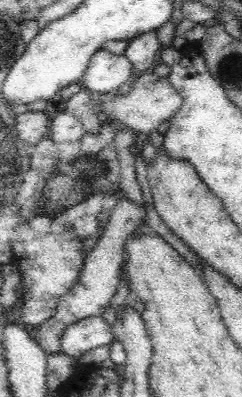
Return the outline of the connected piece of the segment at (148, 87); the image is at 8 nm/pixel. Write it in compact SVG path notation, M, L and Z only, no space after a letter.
M146 71L134 81L134 87L130 89L128 95L115 93L111 99L100 102L99 106L92 100L92 106L97 107L98 111L104 111L110 119L116 119L137 132L140 137L145 137L154 129L156 130L160 124L171 120L176 111L182 107L182 96L172 84L168 83L168 78Z

